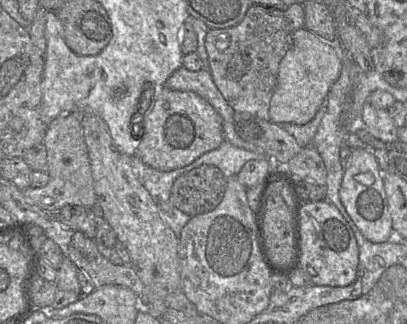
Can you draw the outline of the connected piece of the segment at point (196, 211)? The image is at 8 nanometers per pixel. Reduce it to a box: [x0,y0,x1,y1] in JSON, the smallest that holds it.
[171,165,227,217]

